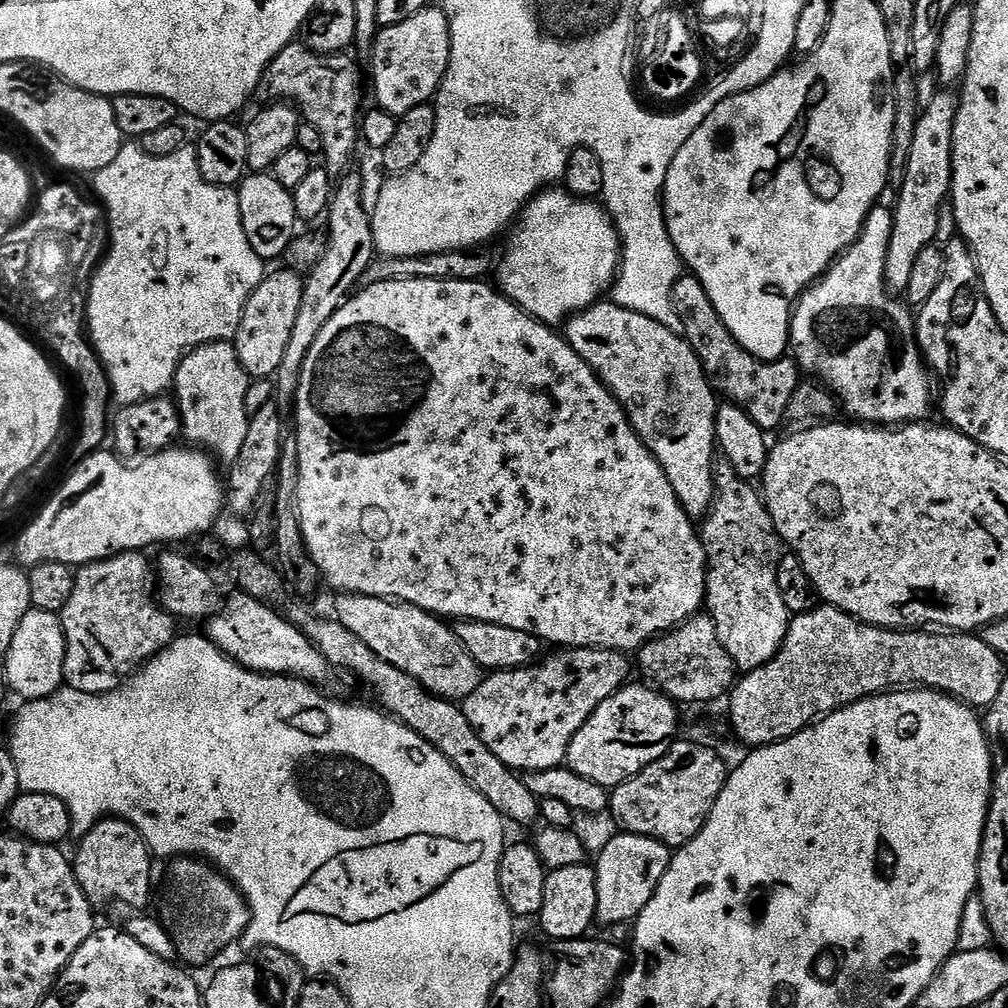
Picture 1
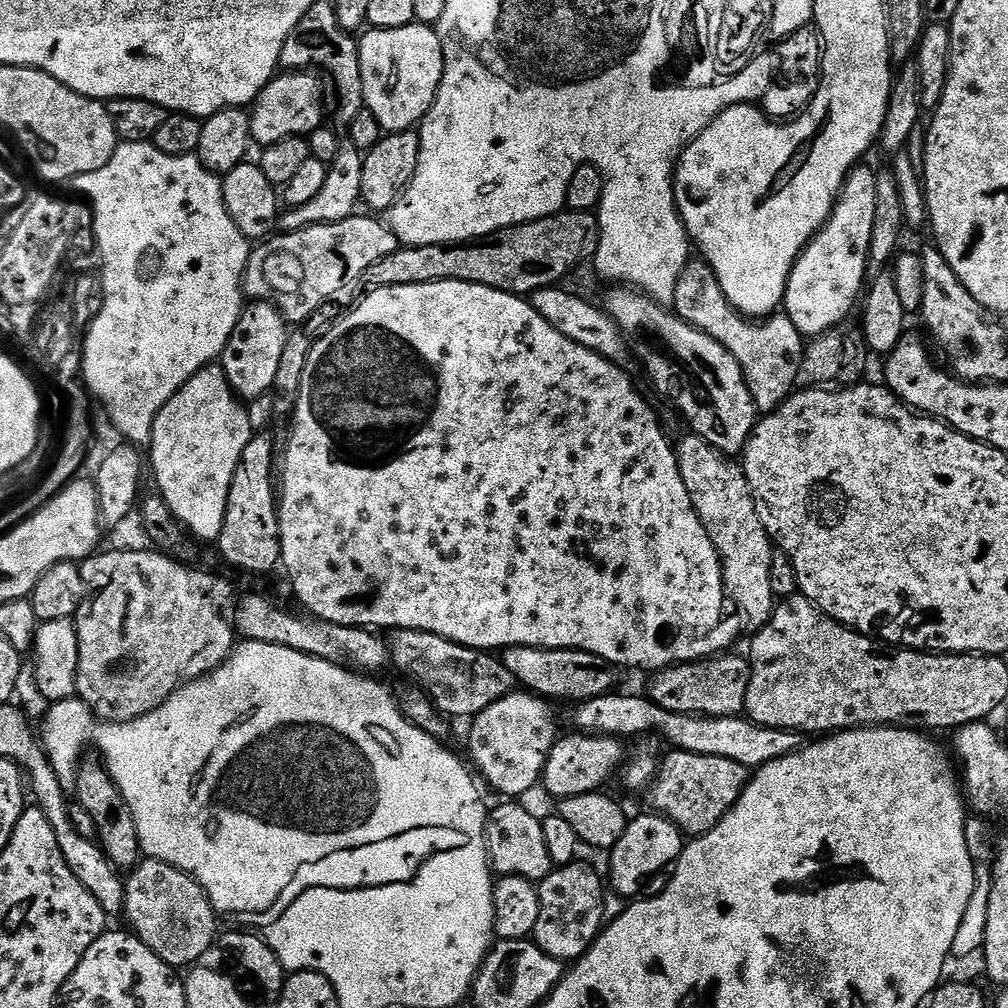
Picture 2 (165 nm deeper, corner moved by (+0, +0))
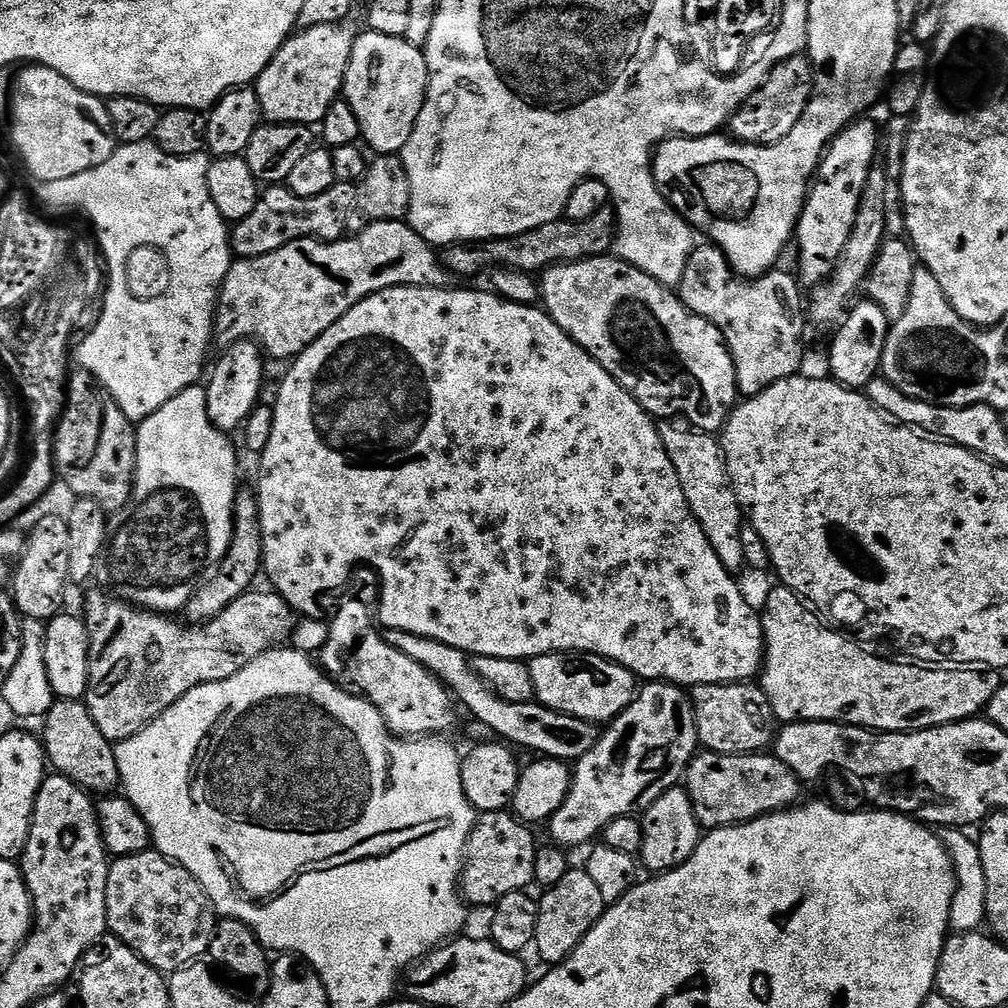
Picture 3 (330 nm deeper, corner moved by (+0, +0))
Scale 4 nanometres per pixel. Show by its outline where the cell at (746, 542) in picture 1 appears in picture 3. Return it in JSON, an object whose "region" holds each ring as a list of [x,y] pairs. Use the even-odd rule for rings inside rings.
{"region":[[[661,423],[659,430],[662,446],[666,454],[670,454],[670,462],[674,462],[682,494],[686,494],[686,502],[691,506],[694,518],[698,518],[706,538],[710,538],[724,567],[733,574],[739,573],[739,568],[743,569],[746,564],[746,512],[740,507],[736,491],[732,489],[729,481],[720,441],[715,435],[691,426],[679,428],[676,424],[679,423]]]}

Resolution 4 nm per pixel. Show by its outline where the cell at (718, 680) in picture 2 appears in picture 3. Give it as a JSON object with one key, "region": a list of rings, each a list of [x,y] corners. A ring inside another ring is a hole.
{"region":[[[756,682],[697,684],[690,699],[696,715],[696,738],[707,751],[727,756],[751,756],[773,743],[778,721],[764,689]]]}

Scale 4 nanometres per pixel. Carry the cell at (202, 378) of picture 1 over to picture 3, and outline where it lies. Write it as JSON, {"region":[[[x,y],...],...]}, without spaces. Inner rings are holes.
{"region":[[[193,386],[191,388],[187,388],[186,390],[182,390],[182,394],[178,394],[174,398],[170,398],[170,402],[166,402],[166,406],[162,406],[162,410],[158,410],[154,414],[150,416],[150,418],[146,418],[145,420],[139,421],[138,427],[136,428],[136,483],[132,486],[132,499],[131,503],[134,507],[131,509],[132,517],[128,520],[128,525],[125,528],[115,529],[114,535],[110,540],[110,556],[112,552],[112,580],[114,583],[120,587],[119,595],[123,597],[123,599],[131,602],[133,605],[139,606],[150,612],[158,612],[161,614],[176,614],[179,613],[187,604],[190,602],[190,598],[195,594],[199,588],[204,588],[206,585],[211,582],[212,575],[218,570],[218,566],[222,561],[224,561],[224,556],[228,553],[228,547],[230,546],[230,542],[232,541],[232,517],[234,515],[234,509],[236,506],[236,493],[238,491],[238,485],[236,485],[236,448],[231,444],[229,433],[227,432],[219,432],[214,426],[214,422],[210,420],[210,414],[208,413],[208,390],[207,387],[204,386]]]}

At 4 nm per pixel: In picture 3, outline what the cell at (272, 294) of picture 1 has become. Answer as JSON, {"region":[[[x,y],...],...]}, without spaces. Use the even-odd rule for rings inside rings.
{"region":[[[240,340],[219,353],[220,361],[213,363],[206,380],[208,390],[208,413],[219,432],[235,433],[243,429],[248,416],[261,403],[260,391],[264,388],[264,363],[266,357],[258,344],[251,340]]]}

